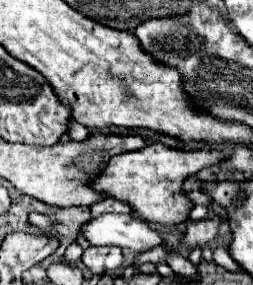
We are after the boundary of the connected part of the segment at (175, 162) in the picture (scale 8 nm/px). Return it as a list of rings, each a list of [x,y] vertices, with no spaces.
[[[150,143],[138,151],[128,151],[128,153],[120,153],[112,157],[108,167],[92,183],[92,187],[108,197],[116,197],[130,203],[134,207],[134,213],[144,221],[178,225],[190,219],[190,211],[194,207],[194,203],[182,191],[182,183],[186,181],[186,177],[204,167],[218,165],[226,159],[228,155],[216,149],[186,151],[186,149],[176,149],[162,143]]]

